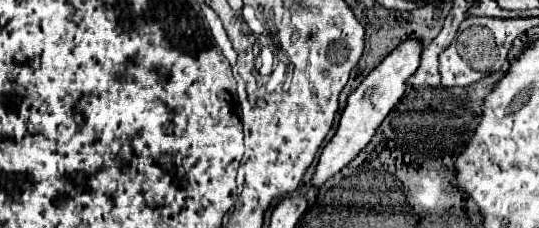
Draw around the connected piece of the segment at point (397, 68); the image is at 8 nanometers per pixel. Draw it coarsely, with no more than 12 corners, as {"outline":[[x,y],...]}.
{"outline":[[422,39],[402,41],[350,93],[322,149],[322,187],[372,139],[418,69]]}

